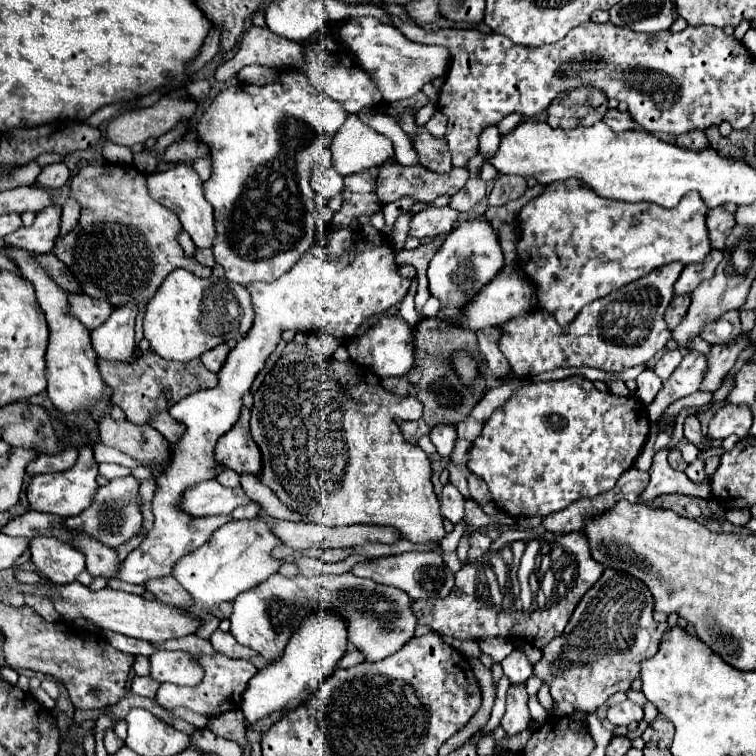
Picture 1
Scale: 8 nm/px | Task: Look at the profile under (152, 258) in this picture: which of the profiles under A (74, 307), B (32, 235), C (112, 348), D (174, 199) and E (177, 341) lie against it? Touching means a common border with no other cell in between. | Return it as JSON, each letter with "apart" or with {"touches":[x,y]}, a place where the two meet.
{"A":{"touches":[99,298]},"B":{"touches":[53,244]},"C":{"touches":[128,303]},"D":{"touches":[162,203]},"E":{"touches":[171,273]}}

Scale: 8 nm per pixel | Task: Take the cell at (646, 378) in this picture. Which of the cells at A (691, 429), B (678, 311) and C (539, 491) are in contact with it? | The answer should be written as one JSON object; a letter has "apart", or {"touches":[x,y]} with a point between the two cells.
{"A":"apart","B":"apart","C":{"touches":[639,400]}}

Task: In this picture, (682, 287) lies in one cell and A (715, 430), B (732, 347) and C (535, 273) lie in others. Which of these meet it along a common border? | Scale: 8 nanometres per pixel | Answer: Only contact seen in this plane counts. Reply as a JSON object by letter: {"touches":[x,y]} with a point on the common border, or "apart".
{"A":"apart","B":"apart","C":{"touches":[699,261]}}

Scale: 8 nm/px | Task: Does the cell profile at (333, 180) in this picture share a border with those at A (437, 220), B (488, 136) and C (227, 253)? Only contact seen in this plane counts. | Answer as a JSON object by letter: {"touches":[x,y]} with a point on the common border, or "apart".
{"A":"apart","B":"apart","C":{"touches":[310,182]}}

